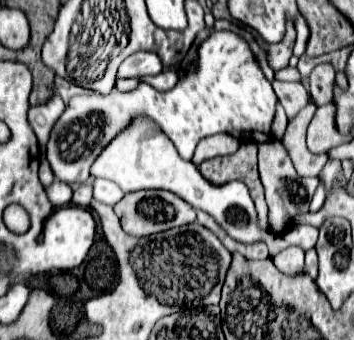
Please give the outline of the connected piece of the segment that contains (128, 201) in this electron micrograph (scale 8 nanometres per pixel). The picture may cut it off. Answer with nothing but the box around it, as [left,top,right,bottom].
[115,191,197,237]

